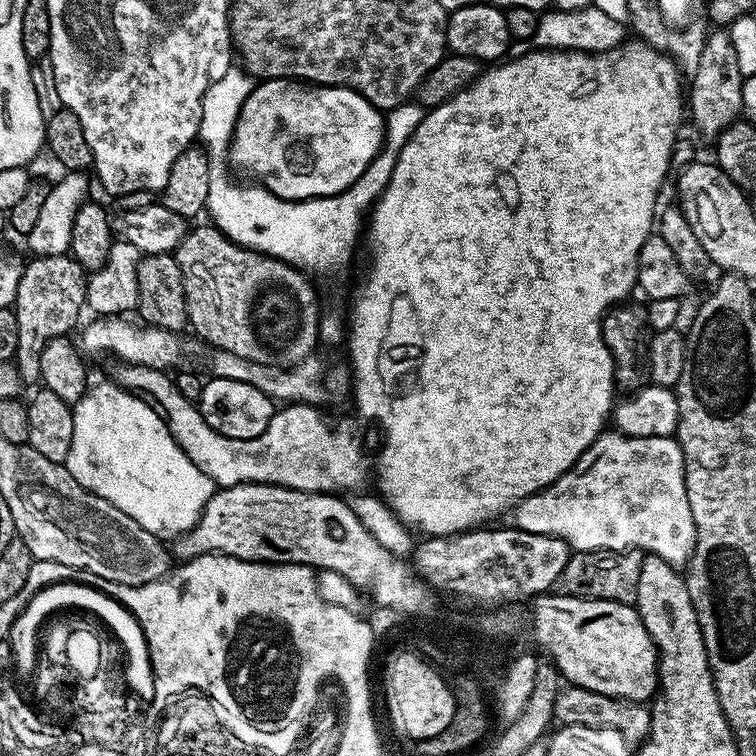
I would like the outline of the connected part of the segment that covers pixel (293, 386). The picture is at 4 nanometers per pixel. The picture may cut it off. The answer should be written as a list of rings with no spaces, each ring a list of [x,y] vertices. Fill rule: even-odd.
[[[221,348],[209,351],[209,353],[208,368],[212,371],[213,377],[246,382],[262,390],[262,394],[266,394],[273,402],[303,402],[313,406],[340,404],[344,399],[349,399],[352,390],[352,369],[346,366],[343,359],[327,364],[320,354],[313,354],[289,367],[275,368],[258,362],[250,362],[246,358],[238,358],[238,354],[230,354]]]

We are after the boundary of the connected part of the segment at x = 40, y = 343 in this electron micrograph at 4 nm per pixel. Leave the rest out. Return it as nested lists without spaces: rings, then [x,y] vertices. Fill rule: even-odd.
[[[71,255],[38,256],[29,261],[29,264],[27,261],[23,265],[20,273],[14,305],[18,318],[18,350],[14,363],[23,383],[28,386],[40,380],[42,350],[46,350],[46,342],[59,336],[68,336],[71,328],[81,323],[80,311],[85,311],[88,298],[86,269]]]

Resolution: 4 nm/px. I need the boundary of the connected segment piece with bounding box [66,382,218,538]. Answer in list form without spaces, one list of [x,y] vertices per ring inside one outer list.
[[[109,382],[89,387],[84,397],[75,401],[72,409],[74,418],[74,442],[70,442],[70,454],[66,466],[72,477],[87,492],[98,494],[98,498],[106,498],[122,514],[130,514],[138,526],[142,526],[150,534],[161,538],[175,538],[189,532],[200,521],[206,502],[218,490],[213,482],[174,442],[166,422],[142,398],[133,392],[126,392],[119,384]]]

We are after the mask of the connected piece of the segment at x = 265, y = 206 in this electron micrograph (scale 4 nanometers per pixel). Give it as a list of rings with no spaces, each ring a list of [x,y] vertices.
[[[233,66],[226,70],[226,74],[222,74],[222,78],[213,80],[202,98],[198,140],[210,160],[207,215],[212,215],[211,223],[229,240],[241,244],[243,248],[263,252],[264,255],[273,256],[276,260],[285,260],[308,274],[317,272],[320,276],[328,276],[332,270],[340,272],[347,266],[356,239],[359,236],[361,239],[366,217],[372,205],[384,193],[384,188],[394,174],[394,162],[398,162],[402,146],[406,146],[406,142],[422,122],[425,109],[415,102],[405,102],[387,113],[384,142],[380,153],[346,191],[336,196],[323,196],[317,200],[283,200],[255,183],[235,184],[228,177],[230,168],[225,161],[228,160],[228,148],[232,144],[234,126],[253,87],[253,77],[249,76],[243,67]]]

